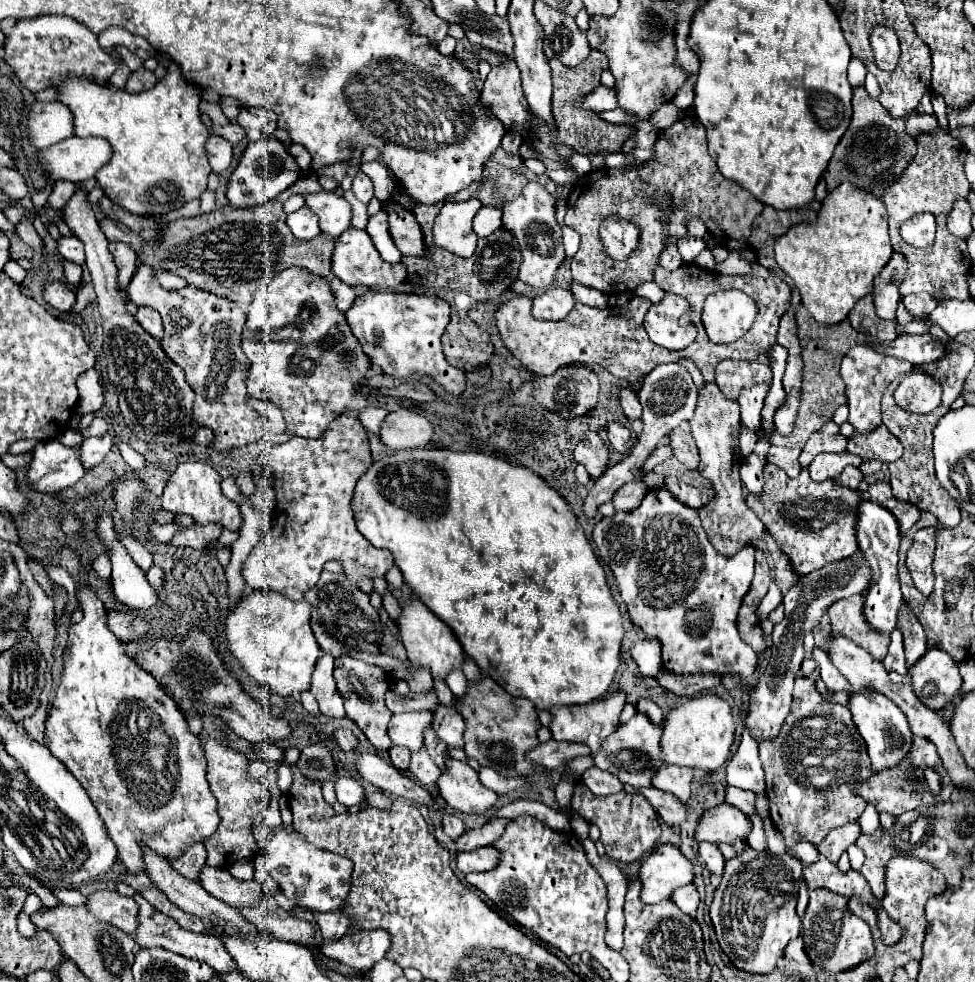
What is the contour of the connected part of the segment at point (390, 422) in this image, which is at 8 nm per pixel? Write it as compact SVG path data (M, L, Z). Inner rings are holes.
M411 409L391 411L381 425L381 441L389 449L425 447L433 437L433 425Z

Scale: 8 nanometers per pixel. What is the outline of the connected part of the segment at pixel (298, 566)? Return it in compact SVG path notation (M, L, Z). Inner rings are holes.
M345 411L345 415L339 415L329 425L329 431L325 431L325 435L317 439L291 437L285 443L273 445L269 465L275 469L277 515L269 531L263 535L257 547L249 553L249 559L243 563L241 575L247 585L251 585L253 589L273 589L297 601L303 599L305 591L309 591L319 581L319 575L327 561L339 561L345 577L353 585L357 585L361 579L373 581L375 577L385 577L385 573L395 565L393 555L387 549L373 547L361 533L357 533L351 509L355 485L361 475L365 475L365 471L373 465L367 431L359 421L359 411Z

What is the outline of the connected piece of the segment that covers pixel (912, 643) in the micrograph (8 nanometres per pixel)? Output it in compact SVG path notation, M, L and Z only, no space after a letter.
M903 605L899 609L899 619L897 619L901 631L903 631L903 643L905 643L905 657L907 657L907 667L913 667L929 649L927 637L923 633L921 623L915 619L913 611Z

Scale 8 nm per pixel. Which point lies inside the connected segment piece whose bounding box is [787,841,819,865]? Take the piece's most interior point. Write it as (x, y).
(807, 852)

